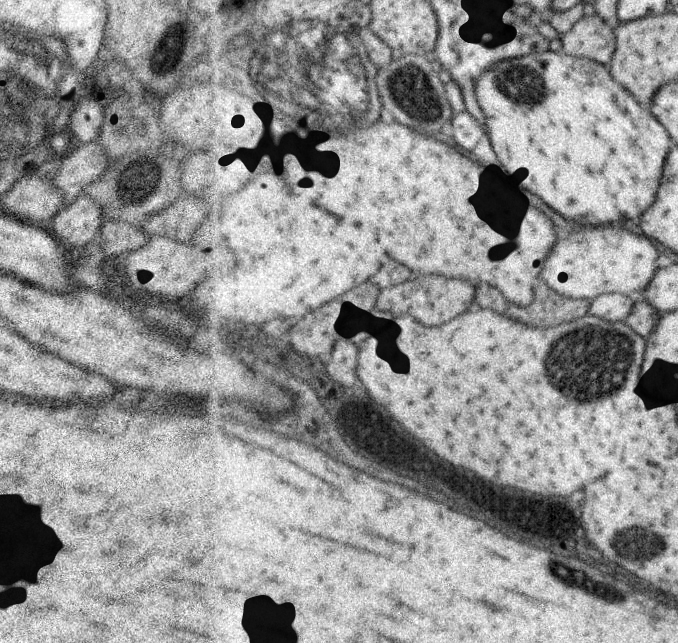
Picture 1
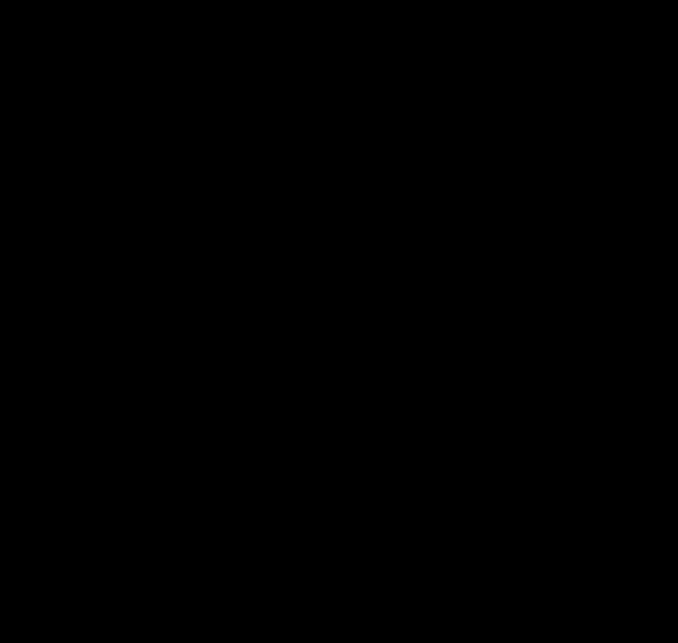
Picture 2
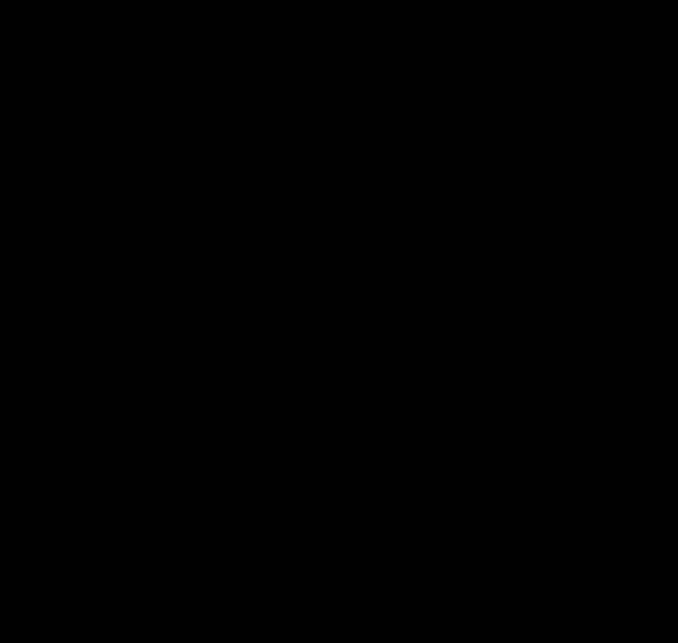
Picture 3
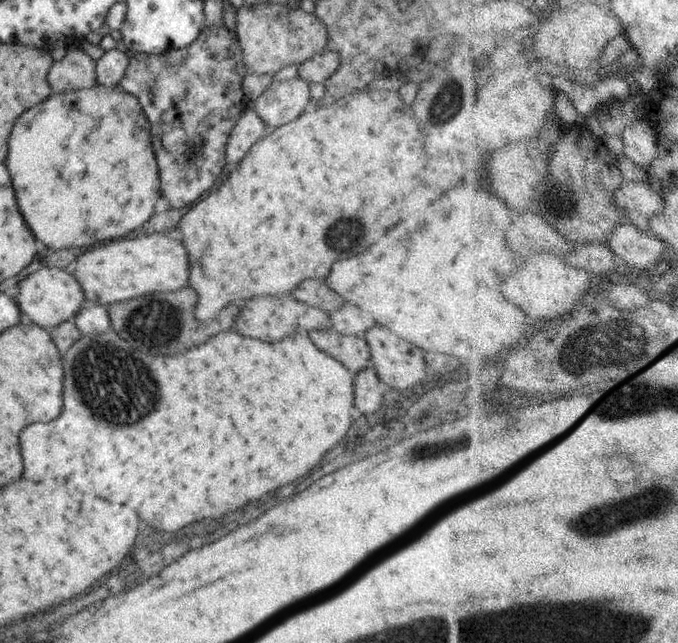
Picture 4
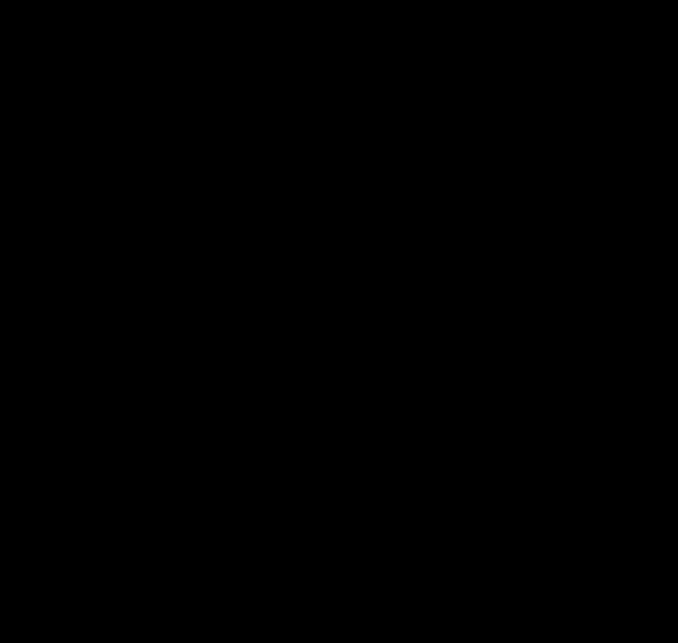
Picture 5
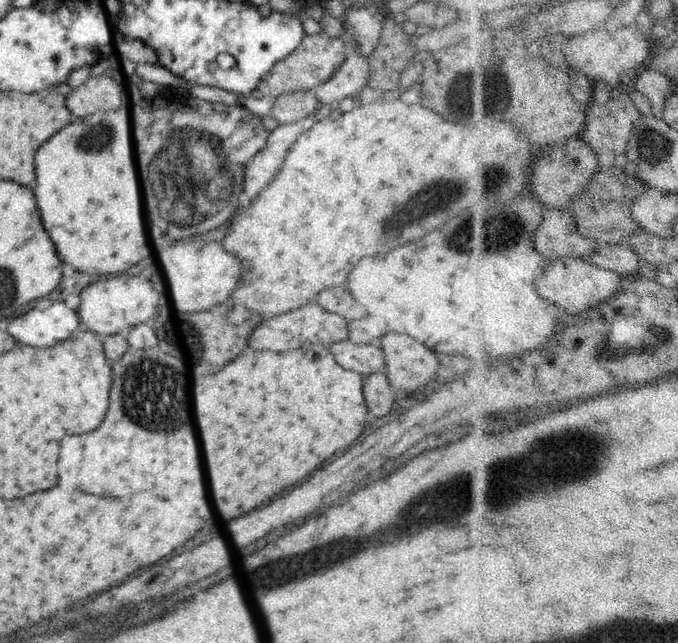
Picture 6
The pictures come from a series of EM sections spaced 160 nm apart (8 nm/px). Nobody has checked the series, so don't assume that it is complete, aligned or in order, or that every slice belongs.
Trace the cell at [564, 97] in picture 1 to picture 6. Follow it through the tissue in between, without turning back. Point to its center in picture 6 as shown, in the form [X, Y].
[104, 191]

